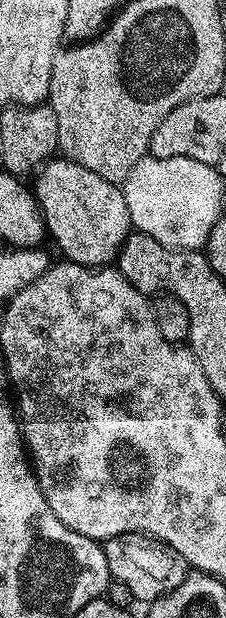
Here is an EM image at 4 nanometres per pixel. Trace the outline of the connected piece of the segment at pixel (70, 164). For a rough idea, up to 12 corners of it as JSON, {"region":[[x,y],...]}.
{"region":[[66,157],[34,179],[66,262],[114,264],[133,230],[122,186]]}

